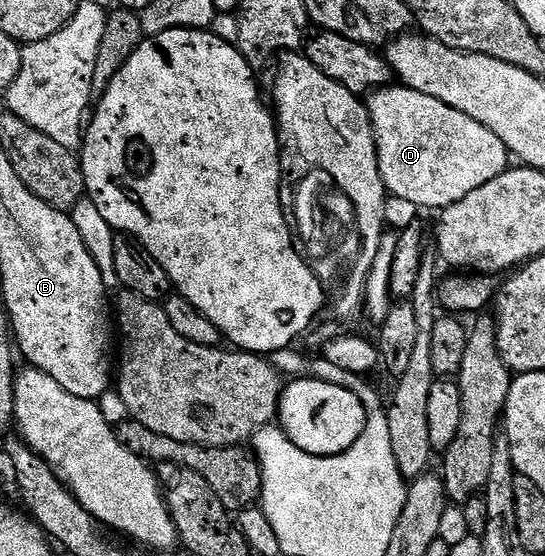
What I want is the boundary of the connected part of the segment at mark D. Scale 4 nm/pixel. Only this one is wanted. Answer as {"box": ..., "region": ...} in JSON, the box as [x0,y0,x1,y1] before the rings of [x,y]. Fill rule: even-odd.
{"box":[366,83,509,211],"region":[[[393,83],[367,94],[366,104],[376,136],[378,167],[382,171],[384,185],[395,200],[397,197],[408,205],[439,211],[450,203],[458,203],[458,199],[466,199],[470,191],[478,191],[482,183],[490,183],[490,179],[502,175],[509,168],[509,151],[494,131],[470,119],[470,115],[462,115],[462,111],[454,111],[454,107],[446,107],[446,103],[430,99],[430,95],[422,95],[422,91]]]}

